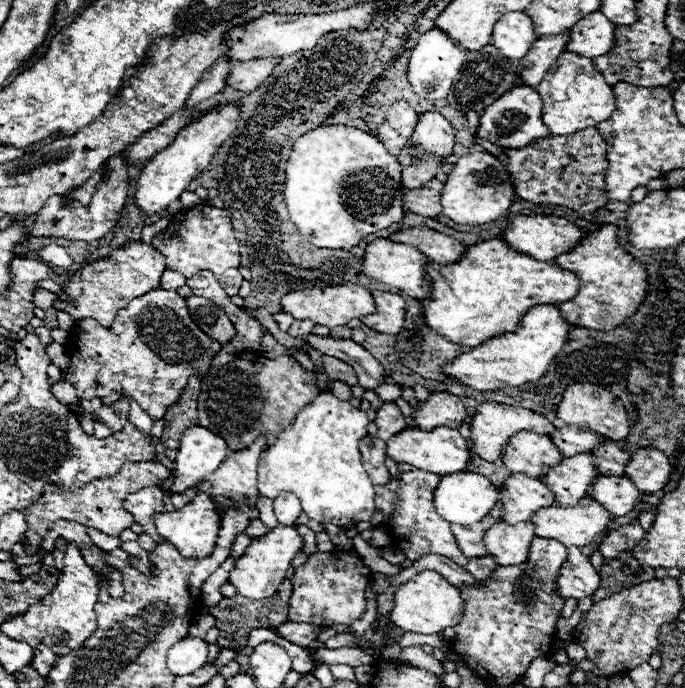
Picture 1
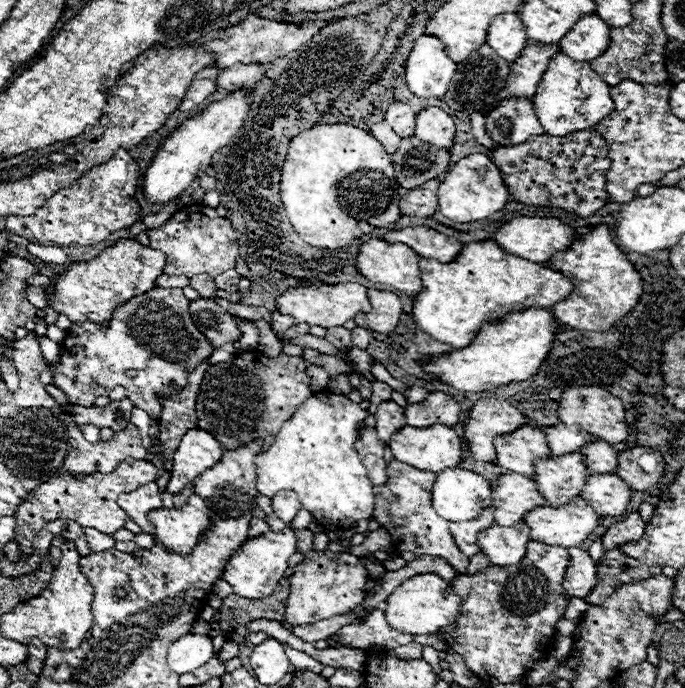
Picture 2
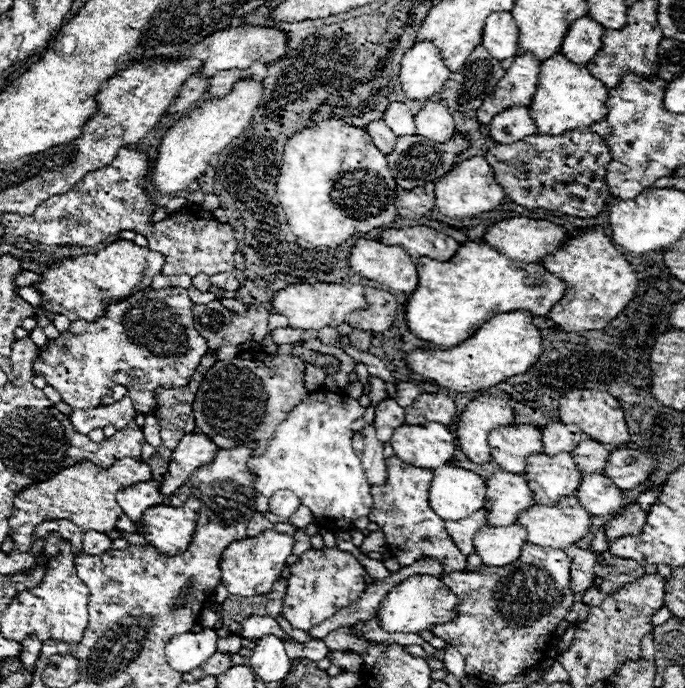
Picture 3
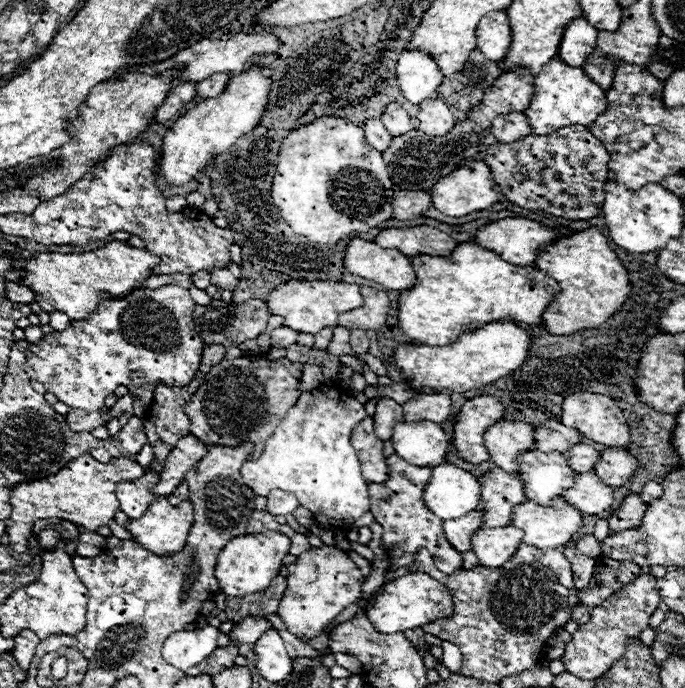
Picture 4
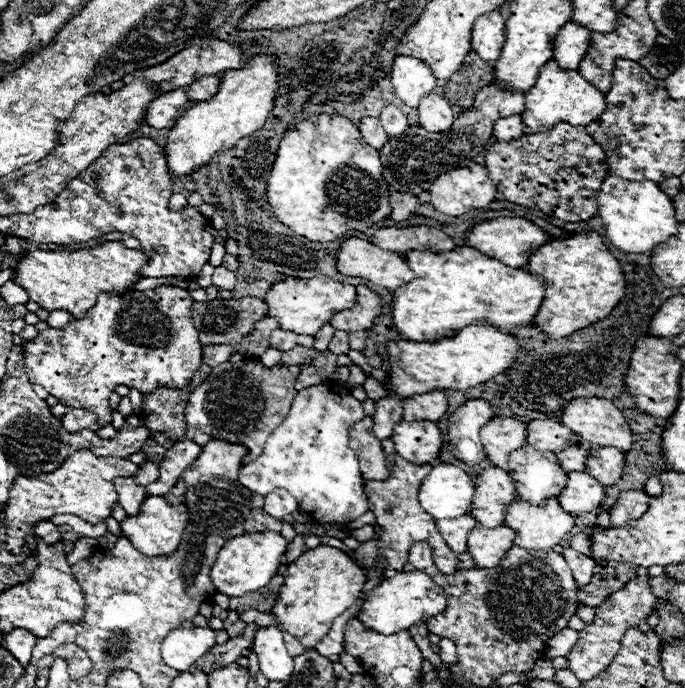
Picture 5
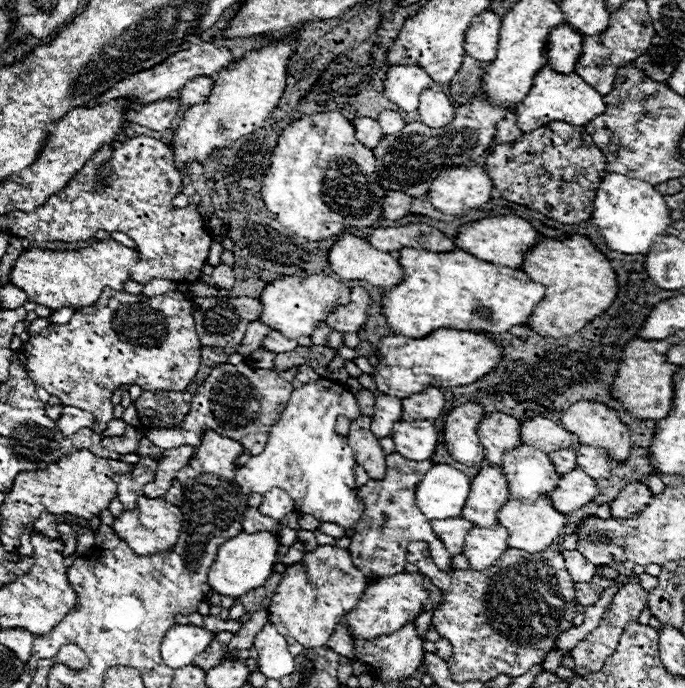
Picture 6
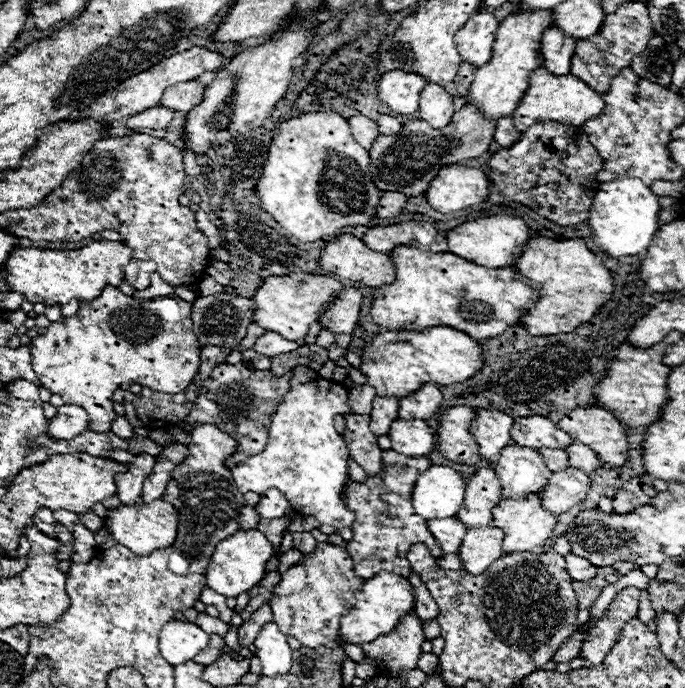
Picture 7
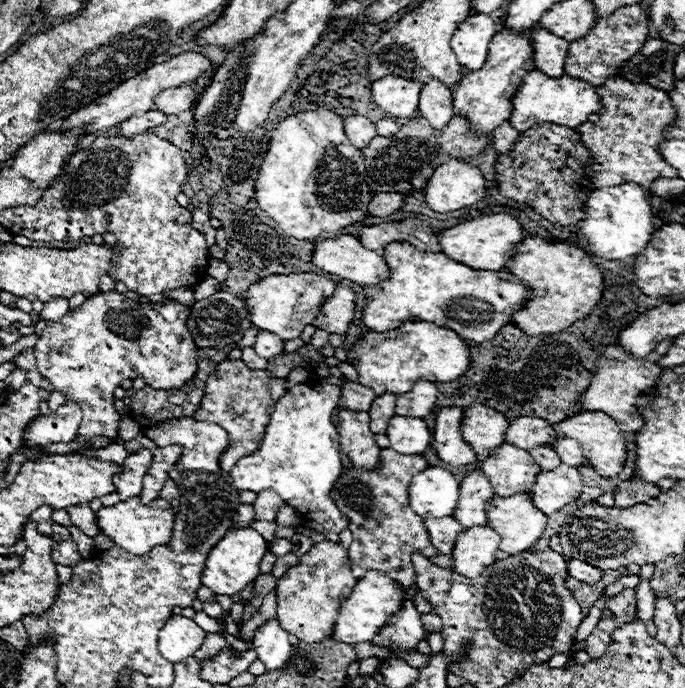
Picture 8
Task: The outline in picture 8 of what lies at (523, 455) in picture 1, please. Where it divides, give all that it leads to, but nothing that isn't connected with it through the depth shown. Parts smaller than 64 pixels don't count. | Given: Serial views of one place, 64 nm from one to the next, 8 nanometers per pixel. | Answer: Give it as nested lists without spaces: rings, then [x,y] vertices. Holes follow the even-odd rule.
[[[474,404],[466,410],[466,428],[462,428],[462,434],[470,440],[470,446],[478,452],[478,456],[490,456],[506,442],[506,428],[506,416],[482,404]]]

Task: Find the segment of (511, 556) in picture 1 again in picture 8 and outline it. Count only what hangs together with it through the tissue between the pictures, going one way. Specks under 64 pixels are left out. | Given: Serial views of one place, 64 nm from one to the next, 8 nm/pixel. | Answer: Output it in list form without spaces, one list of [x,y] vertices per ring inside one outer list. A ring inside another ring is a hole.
[[[486,526],[486,528],[466,528],[462,532],[462,538],[458,538],[458,548],[454,548],[454,572],[462,574],[462,576],[470,576],[470,578],[480,576],[486,566],[494,564],[498,544],[500,544],[500,534],[494,532],[490,526]]]

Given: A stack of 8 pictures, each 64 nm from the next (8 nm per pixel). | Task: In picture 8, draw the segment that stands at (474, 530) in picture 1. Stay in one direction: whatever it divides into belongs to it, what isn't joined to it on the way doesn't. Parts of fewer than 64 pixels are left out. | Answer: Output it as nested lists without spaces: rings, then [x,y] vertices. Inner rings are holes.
[[[453,516],[444,518],[428,518],[424,520],[424,526],[430,534],[432,544],[436,546],[436,550],[440,554],[452,554],[454,552],[454,544],[456,538],[462,534],[462,526],[458,524],[458,520],[454,520]]]

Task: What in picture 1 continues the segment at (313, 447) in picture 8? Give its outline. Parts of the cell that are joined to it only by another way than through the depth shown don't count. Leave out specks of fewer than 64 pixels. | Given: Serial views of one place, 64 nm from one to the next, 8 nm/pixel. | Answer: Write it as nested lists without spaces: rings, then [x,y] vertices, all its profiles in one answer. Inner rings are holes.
[[[322,392],[316,400],[312,400],[302,412],[296,416],[294,424],[286,428],[282,436],[278,436],[276,444],[262,452],[262,460],[258,462],[258,490],[266,498],[278,498],[280,492],[292,492],[300,498],[304,514],[322,524],[350,526],[358,522],[368,522],[376,510],[374,504],[374,486],[364,470],[362,456],[358,450],[358,442],[368,434],[368,418],[360,408],[350,406],[350,402],[342,402],[332,392]]]

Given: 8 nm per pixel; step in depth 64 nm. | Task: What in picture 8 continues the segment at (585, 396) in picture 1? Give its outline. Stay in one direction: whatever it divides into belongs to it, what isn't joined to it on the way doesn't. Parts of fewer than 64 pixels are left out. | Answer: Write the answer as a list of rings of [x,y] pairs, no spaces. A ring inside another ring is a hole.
[[[578,412],[560,424],[556,424],[556,430],[564,434],[566,438],[574,438],[584,446],[584,456],[590,458],[590,464],[594,470],[598,470],[602,476],[614,476],[624,468],[626,462],[626,438],[624,432],[618,428],[614,418],[610,418],[604,412]]]

